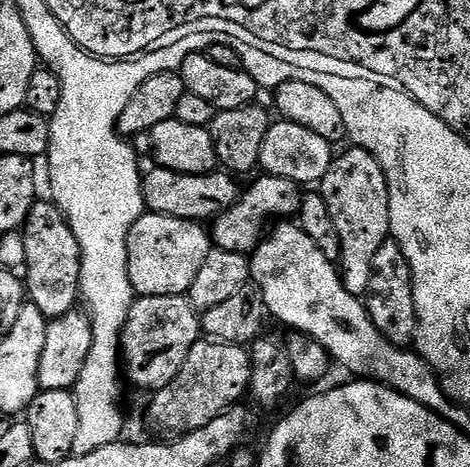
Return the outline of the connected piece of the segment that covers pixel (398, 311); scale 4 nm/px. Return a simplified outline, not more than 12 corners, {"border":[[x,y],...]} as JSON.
{"border":[[379,244],[363,301],[398,348],[417,341],[413,273],[403,248]]}

